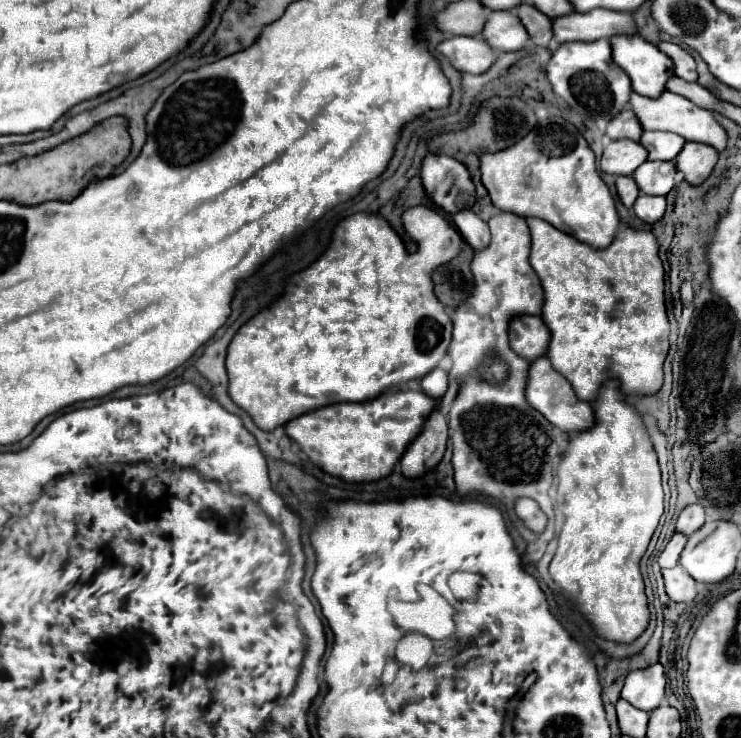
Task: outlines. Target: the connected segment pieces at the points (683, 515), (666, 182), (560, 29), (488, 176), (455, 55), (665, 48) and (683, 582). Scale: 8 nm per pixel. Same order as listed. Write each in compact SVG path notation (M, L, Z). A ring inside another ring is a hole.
M693 503L679 513L677 531L683 535L691 535L693 531L697 531L697 527L701 527L701 523L705 523L705 511L699 503Z
M645 161L633 173L633 179L643 195L667 195L673 189L673 161Z
M593 9L589 13L577 13L555 17L551 19L553 27L553 41L567 43L567 41L597 41L609 39L615 33L633 35L637 33L633 19L627 13L607 11L607 9Z
M567 121L535 127L525 139L503 151L481 157L481 183L491 203L519 217L541 217L553 227L591 247L607 247L617 233L619 217L609 187L597 173L595 155L579 129ZM535 175L537 187L529 181Z
M449 37L437 45L437 51L461 73L483 73L497 57L481 37Z
M661 41L657 47L659 47L665 55L671 57L671 61L673 61L673 73L675 73L677 77L687 79L687 81L695 81L695 79L697 79L695 61L693 61L693 57L691 57L685 49L681 49L681 47L675 45L675 43L665 43L665 41Z
M677 565L673 569L661 569L661 573L665 579L665 591L673 601L689 603L697 597L695 579L683 567Z

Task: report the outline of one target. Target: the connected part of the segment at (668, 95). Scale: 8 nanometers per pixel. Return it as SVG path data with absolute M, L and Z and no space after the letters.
M663 91L657 99L651 99L651 97L643 97L643 95L633 93L629 99L629 109L635 113L643 131L657 131L657 129L661 129L661 131L673 129L675 131L677 129L675 133L685 137L687 141L705 143L705 145L715 147L717 151L725 149L725 129L715 121L713 113L703 107L697 107L695 103L691 103L689 99L685 99L681 95L675 95L671 91Z

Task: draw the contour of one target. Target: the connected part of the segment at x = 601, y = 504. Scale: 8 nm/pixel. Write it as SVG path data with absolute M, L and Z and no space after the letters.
M607 379L597 399L591 401L595 425L569 437L569 445L557 469L557 509L565 515L559 545L549 565L553 581L577 603L579 611L595 625L597 633L611 641L631 643L649 623L645 585L639 561L651 541L651 535L663 513L663 487L657 453L643 425L643 417L623 399L617 379Z

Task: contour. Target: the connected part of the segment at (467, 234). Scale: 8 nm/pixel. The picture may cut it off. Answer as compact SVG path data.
M463 209L453 215L453 223L457 225L463 239L477 251L477 247L485 247L489 243L489 227L483 219L479 219L471 209Z

